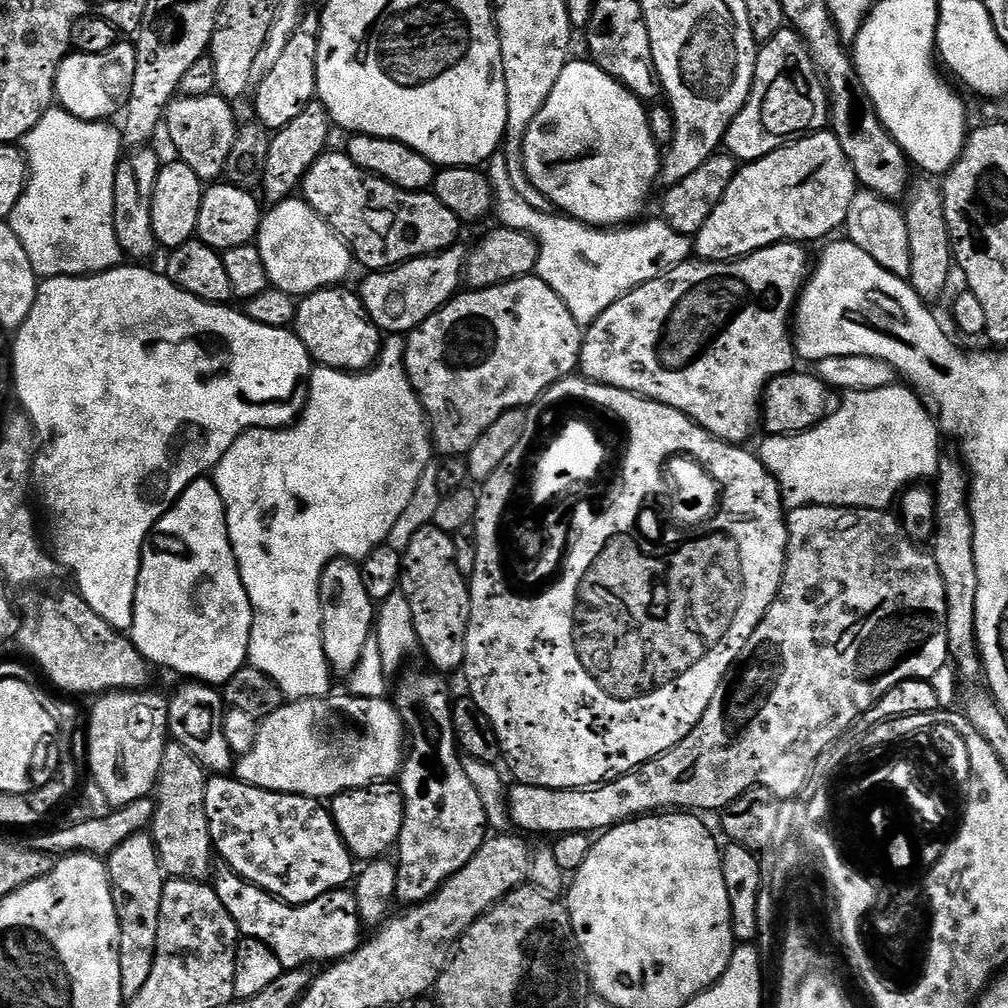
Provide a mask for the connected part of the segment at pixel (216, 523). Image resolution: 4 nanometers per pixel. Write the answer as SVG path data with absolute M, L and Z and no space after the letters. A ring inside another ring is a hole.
M201 478L193 482L190 486L186 486L186 490L182 493L179 498L172 504L172 507L168 509L166 514L162 514L162 518L157 524L152 527L152 535L148 537L145 546L144 553L140 556L140 573L138 574L138 586L136 587L136 601L134 602L134 622L132 623L132 627L130 629L130 639L132 644L137 650L143 654L144 659L148 661L149 665L155 666L156 664L160 668L169 668L172 672L177 672L178 675L184 676L180 678L187 678L192 682L199 682L201 684L207 684L209 686L222 686L226 683L230 678L234 678L234 674L238 674L238 670L242 667L245 667L249 663L248 658L248 647L250 646L250 634L252 633L252 607L250 606L250 598L246 594L246 586L242 582L242 578L240 577L240 571L238 570L238 566L236 565L236 555L234 554L234 550L232 549L232 543L230 542L230 538L228 537L228 523L226 522L226 514L224 513L224 503L222 502L222 498L218 494L218 490L216 489L215 483L211 479Z

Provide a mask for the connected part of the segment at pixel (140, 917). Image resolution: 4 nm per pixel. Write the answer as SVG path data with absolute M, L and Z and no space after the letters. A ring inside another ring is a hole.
M147 831L126 838L118 850L107 856L106 863L114 910L118 914L118 971L122 974L122 994L125 1001L130 1001L142 991L142 986L146 986L150 970L154 970L166 873L160 865L156 843Z

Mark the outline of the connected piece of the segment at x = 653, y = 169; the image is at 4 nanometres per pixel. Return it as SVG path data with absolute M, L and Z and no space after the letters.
M569 59L562 70L546 106L538 110L524 139L522 163L530 182L561 213L593 226L624 226L635 221L644 208L652 187L657 187L662 163L662 148L648 125L645 101L639 100L626 86L606 74L591 59Z

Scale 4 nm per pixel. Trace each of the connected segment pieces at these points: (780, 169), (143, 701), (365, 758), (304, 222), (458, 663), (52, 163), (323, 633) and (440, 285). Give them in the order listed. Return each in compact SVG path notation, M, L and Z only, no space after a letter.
M821 130L802 136L784 147L766 154L761 160L745 163L736 177L726 186L722 202L714 206L714 214L706 218L706 226L694 237L694 252L702 260L739 260L759 248L785 242L809 242L831 237L835 228L843 229L848 222L850 202L854 202L858 181L836 135Z
M148 691L103 693L88 716L88 768L112 806L153 795L162 754L170 742L168 700Z
M329 694L309 700L284 703L274 714L259 721L254 746L234 764L235 779L244 784L271 792L285 792L291 796L308 796L321 802L368 784L388 782L399 773L406 755L404 724L395 707L387 699L364 698L344 694Z
M289 198L281 204L271 205L263 213L260 233L256 235L254 243L260 250L262 266L266 266L269 285L297 298L309 296L320 288L343 285L347 281L344 279L347 278L348 271L354 268L354 257L348 243L302 198Z
M427 524L418 530L402 553L400 588L409 600L419 651L433 664L435 671L459 673L464 666L468 611L472 608L469 581L454 562L451 535Z
M53 106L44 113L38 126L24 135L22 151L28 162L28 186L22 198L18 198L18 206L14 206L10 223L37 277L90 276L108 272L121 263L120 243L114 234L114 178L122 155L122 132L112 124L79 120L62 107Z
M332 560L320 575L320 637L328 667L333 673L349 674L358 666L368 635L374 632L377 605L362 586L359 563L353 560Z
M455 244L434 256L423 256L408 260L393 269L367 273L364 282L358 287L358 295L369 319L389 335L402 336L412 332L457 295L466 259L465 249L460 247L461 245Z

